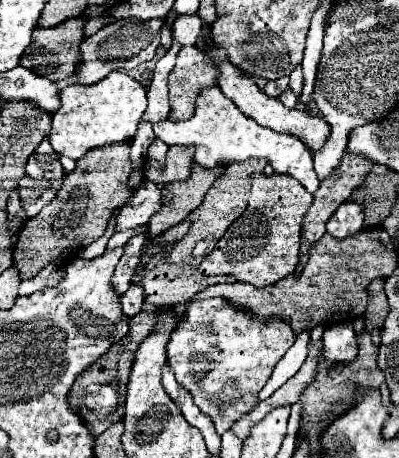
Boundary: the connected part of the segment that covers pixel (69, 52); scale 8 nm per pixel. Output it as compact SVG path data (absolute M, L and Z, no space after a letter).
M75 17L75 19L67 19L65 23L61 23L57 27L49 27L49 29L37 27L37 29L33 29L31 45L21 55L19 65L33 71L35 75L47 77L51 81L65 79L69 75L73 75L73 67L77 65L77 43L81 43L81 39L83 39L83 23L85 23L83 19Z

